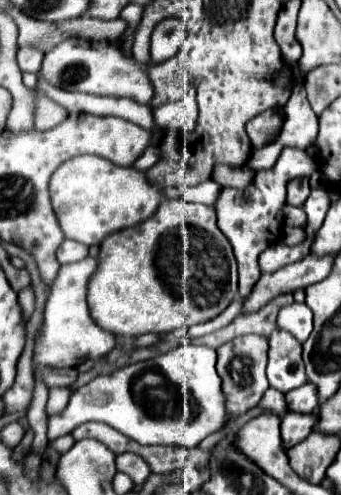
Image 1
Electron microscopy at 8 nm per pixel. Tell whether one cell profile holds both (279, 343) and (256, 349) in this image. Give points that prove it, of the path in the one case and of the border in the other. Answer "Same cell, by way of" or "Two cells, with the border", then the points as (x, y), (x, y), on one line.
Two cells, with the border (269, 337), (269, 349), (267, 349), (266, 368), (266, 376), (269, 382), (269, 387)

